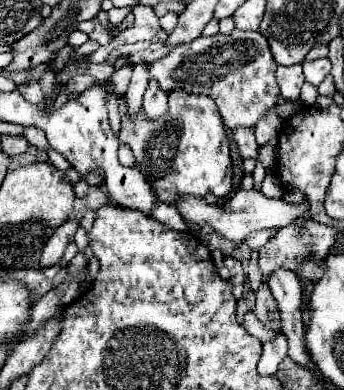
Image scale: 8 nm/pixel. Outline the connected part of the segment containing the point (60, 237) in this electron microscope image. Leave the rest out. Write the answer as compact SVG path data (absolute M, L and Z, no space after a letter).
M69 219L67 223L63 223L63 225L51 235L51 239L47 241L47 245L43 247L41 269L47 269L47 267L53 267L53 265L59 263L59 259L63 257L65 247L73 241L75 231L77 231L77 223Z

